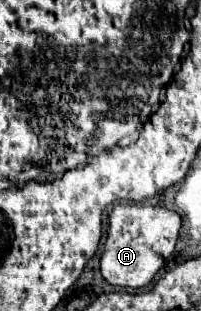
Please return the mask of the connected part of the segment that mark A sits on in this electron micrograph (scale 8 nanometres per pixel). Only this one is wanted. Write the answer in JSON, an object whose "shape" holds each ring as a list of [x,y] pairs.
{"shape":[[[119,203],[109,215],[109,235],[101,257],[103,277],[117,287],[145,287],[175,251],[183,217],[165,207]]]}

